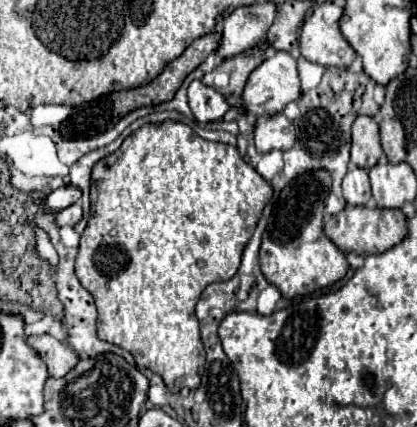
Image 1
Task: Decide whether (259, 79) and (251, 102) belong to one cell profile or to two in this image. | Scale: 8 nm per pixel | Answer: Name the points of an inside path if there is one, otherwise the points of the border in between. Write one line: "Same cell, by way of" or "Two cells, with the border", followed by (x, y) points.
Same cell, by way of (256, 91)

